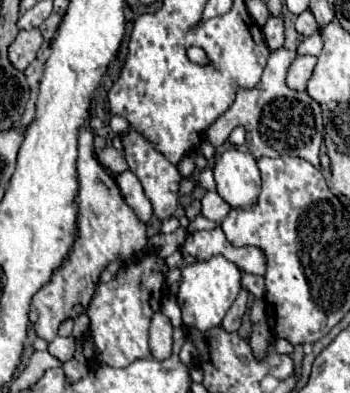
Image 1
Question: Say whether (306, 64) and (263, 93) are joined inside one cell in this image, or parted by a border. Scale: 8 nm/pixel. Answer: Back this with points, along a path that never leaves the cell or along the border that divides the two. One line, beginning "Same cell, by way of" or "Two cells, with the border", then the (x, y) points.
Two cells, with the border (298, 57), (291, 63), (291, 65), (289, 65), (286, 76), (286, 84), (295, 91), (306, 92)

